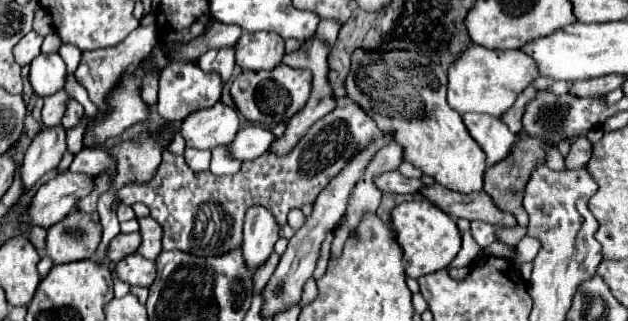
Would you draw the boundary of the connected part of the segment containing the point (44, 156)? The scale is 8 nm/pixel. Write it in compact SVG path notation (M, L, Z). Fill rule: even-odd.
M46 128L36 134L30 148L26 150L22 168L20 168L20 180L22 180L22 194L28 192L40 176L44 176L48 170L54 170L66 152L66 140L64 140L64 128Z

